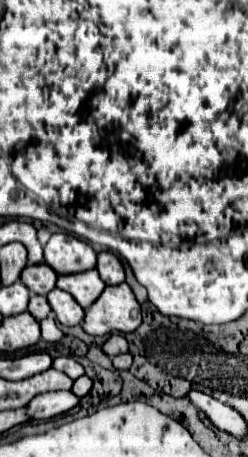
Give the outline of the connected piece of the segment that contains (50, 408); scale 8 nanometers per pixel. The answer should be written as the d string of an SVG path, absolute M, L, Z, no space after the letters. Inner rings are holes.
M62 390L62 392L38 394L26 404L26 410L34 420L48 420L68 412L76 404L78 404L78 396L74 396L74 392L70 390Z

